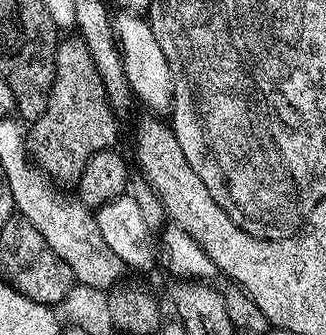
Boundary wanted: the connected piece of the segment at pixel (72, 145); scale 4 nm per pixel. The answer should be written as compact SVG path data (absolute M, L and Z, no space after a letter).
M81 35L63 36L54 56L54 86L48 99L48 107L38 121L28 129L28 148L35 162L46 161L50 165L51 177L62 183L65 177L74 178L78 169L84 171L82 157L86 153L99 153L113 149L118 141L118 121L111 109L100 71L92 59Z

